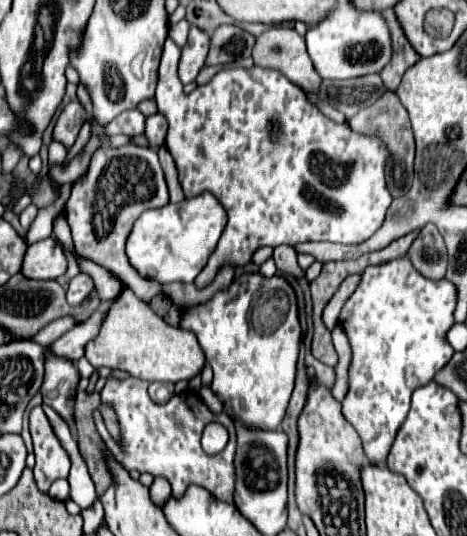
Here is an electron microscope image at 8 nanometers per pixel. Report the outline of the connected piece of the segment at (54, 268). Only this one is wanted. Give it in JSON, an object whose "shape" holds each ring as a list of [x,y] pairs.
{"shape":[[[46,238],[28,244],[20,272],[34,280],[56,280],[66,272],[66,268],[68,264],[62,246],[56,240]]]}

